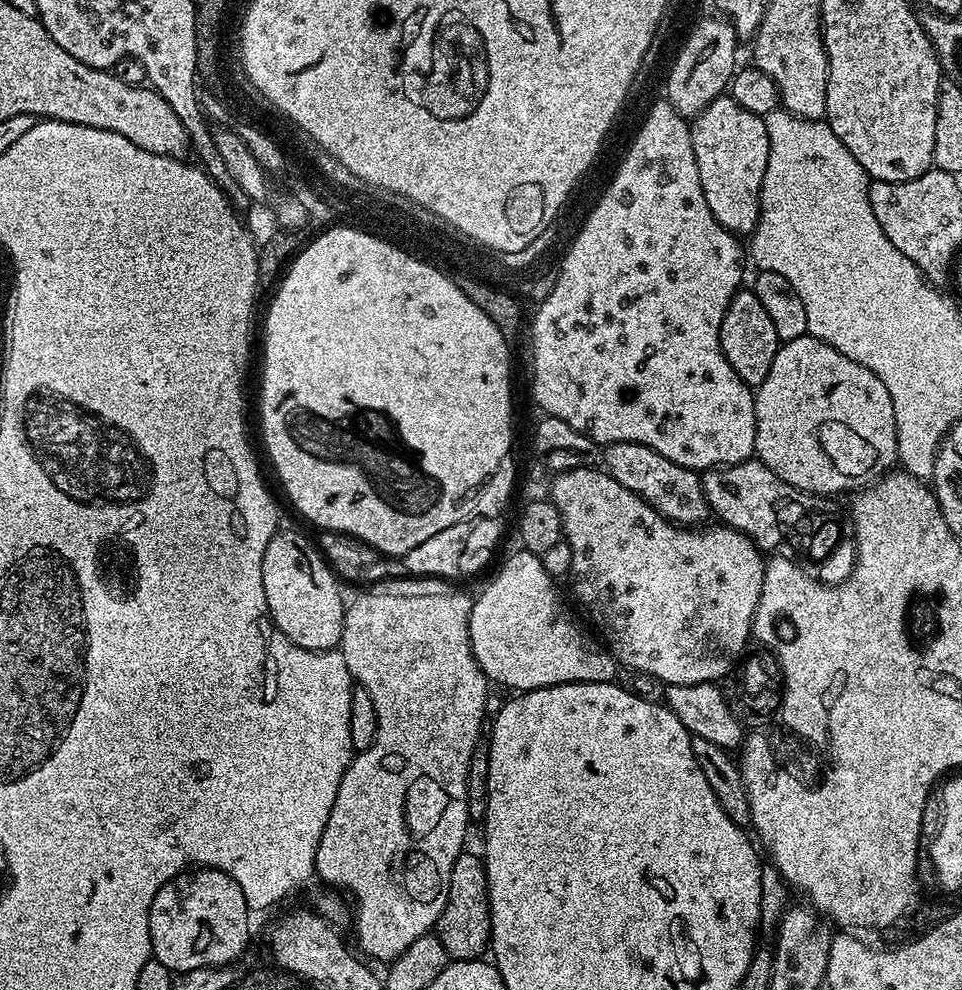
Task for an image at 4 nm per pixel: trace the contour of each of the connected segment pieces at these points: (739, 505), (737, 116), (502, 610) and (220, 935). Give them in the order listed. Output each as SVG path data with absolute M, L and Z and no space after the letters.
M760 459L743 460L737 464L726 464L719 468L709 468L701 475L706 500L713 517L720 516L721 525L746 534L755 542L761 553L772 554L776 547L784 544L782 538L782 516L780 507L794 496L774 470L770 470Z
M725 94L701 110L690 127L706 206L710 206L714 218L727 232L755 232L760 217L762 178L766 178L766 162L770 158L770 138L764 117L742 110L732 95Z
M519 550L496 573L472 602L468 623L470 646L478 666L493 685L505 684L517 693L531 692L533 688L552 688L556 684L606 684L617 679L618 661L599 639L591 640L572 621L556 593L557 581L546 574L540 556L535 552Z
M217 868L185 870L160 887L150 906L152 955L173 973L231 965L248 944L248 915L248 903L234 878Z

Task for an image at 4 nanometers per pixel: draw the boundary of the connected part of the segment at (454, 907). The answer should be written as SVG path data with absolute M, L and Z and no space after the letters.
M471 850L461 852L459 858L454 862L454 870L450 870L448 901L438 918L434 935L442 942L442 946L446 946L449 961L479 960L489 951L492 938L492 919L490 918L490 906L488 905L488 879L484 873L483 859L477 853L475 856Z

